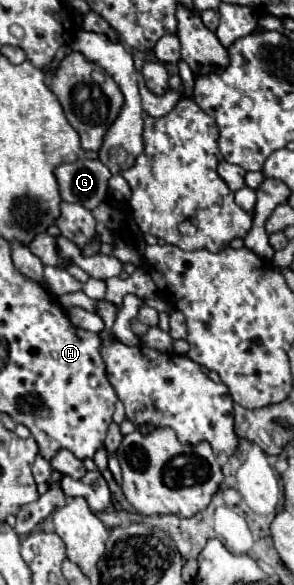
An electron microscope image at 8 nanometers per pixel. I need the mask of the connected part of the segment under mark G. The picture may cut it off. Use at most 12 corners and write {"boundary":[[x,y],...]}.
{"boundary":[[100,160],[60,164],[54,176],[64,202],[94,210],[112,174]]}

